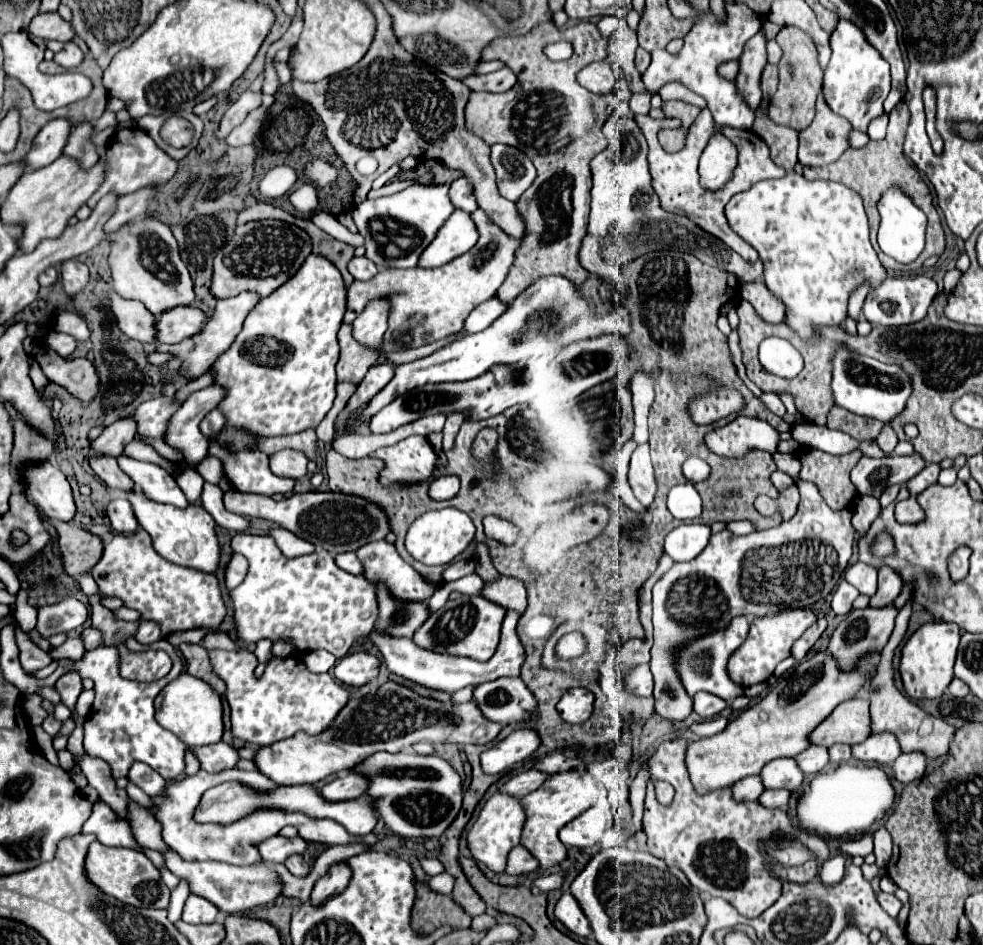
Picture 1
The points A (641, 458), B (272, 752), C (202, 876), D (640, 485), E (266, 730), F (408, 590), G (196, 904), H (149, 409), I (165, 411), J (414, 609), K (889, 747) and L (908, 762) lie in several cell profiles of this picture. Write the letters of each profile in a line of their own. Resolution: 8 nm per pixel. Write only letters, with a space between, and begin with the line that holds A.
A D
B
C
E
F
G
H I
J
K
L

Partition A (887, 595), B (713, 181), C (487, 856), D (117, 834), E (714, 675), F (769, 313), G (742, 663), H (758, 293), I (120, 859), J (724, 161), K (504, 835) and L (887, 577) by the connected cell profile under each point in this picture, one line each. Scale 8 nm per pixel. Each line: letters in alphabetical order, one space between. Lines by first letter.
A L
B J
C K
D
E
F H
G
I

